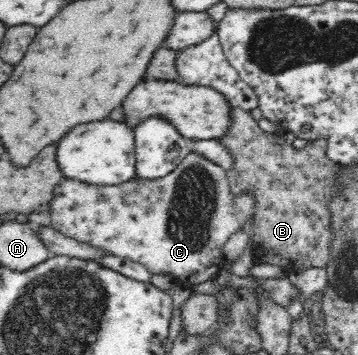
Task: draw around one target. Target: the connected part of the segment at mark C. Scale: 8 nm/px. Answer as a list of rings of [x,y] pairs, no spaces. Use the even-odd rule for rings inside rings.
[[[190,151],[183,158],[183,161],[177,165],[175,171],[163,177],[163,179],[157,179],[157,181],[137,181],[134,179],[117,187],[93,187],[85,183],[64,179],[61,185],[55,189],[55,199],[51,201],[50,213],[48,216],[52,219],[50,221],[51,225],[65,236],[75,239],[80,243],[87,243],[95,247],[96,250],[103,250],[103,253],[127,258],[131,261],[140,263],[147,268],[147,271],[149,271],[151,275],[168,275],[178,280],[180,285],[191,288],[194,285],[199,285],[200,283],[205,283],[205,281],[209,279],[215,278],[216,273],[223,268],[222,265],[225,263],[223,249],[226,242],[231,238],[231,235],[234,235],[238,229],[241,229],[243,225],[247,223],[249,217],[253,217],[254,215],[253,211],[249,209],[249,201],[247,201],[247,199],[237,199],[237,196],[231,194],[228,179],[229,174],[224,171],[223,168],[217,166],[217,164],[213,162],[209,162],[209,160],[205,159],[203,156]]]

